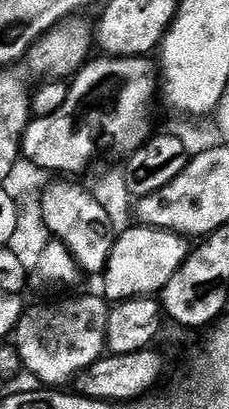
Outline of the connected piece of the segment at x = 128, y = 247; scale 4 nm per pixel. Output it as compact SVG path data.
M134 224L131 230L119 233L104 271L105 297L117 304L132 298L157 295L157 290L158 293L165 291L172 276L184 264L188 253L186 242L187 239L181 234L145 224Z

